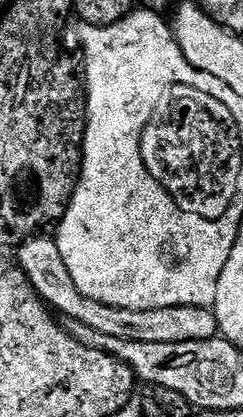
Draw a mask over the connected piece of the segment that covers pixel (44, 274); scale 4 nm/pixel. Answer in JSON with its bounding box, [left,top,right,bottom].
[16,234,218,342]

